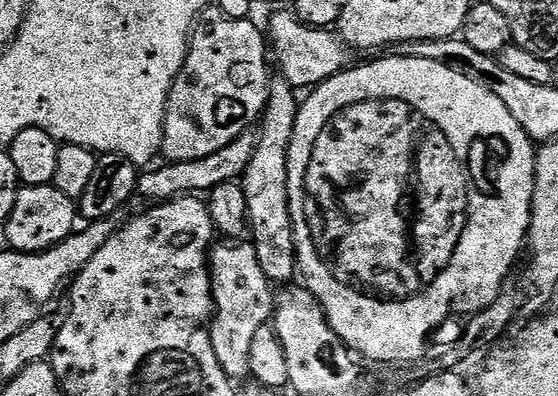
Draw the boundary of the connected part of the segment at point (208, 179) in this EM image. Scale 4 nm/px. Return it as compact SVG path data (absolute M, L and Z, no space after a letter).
M250 130L239 134L235 142L223 146L223 150L215 150L215 154L207 158L165 162L162 163L162 168L157 168L154 172L142 171L137 177L136 195L150 196L153 202L164 202L186 194L207 194L228 180L240 181L251 162L251 154L255 154L257 138L258 133Z

